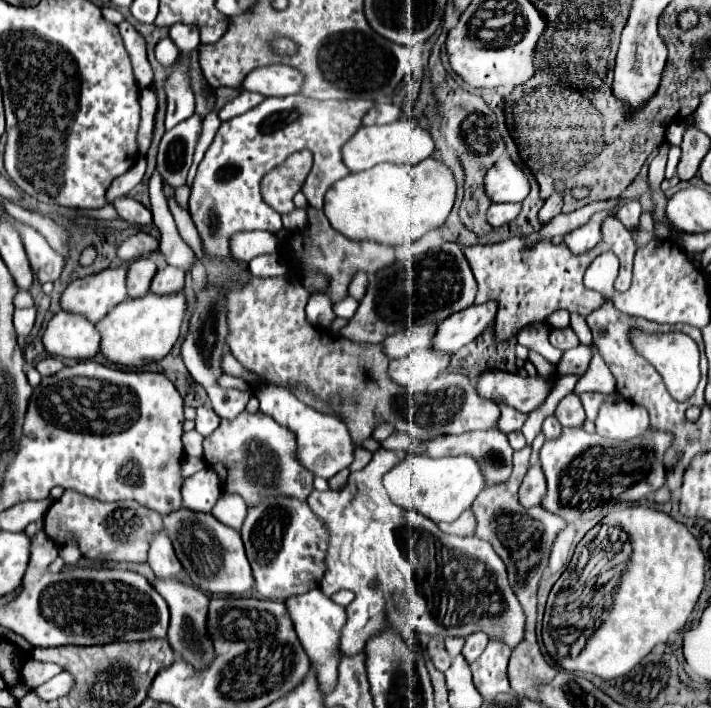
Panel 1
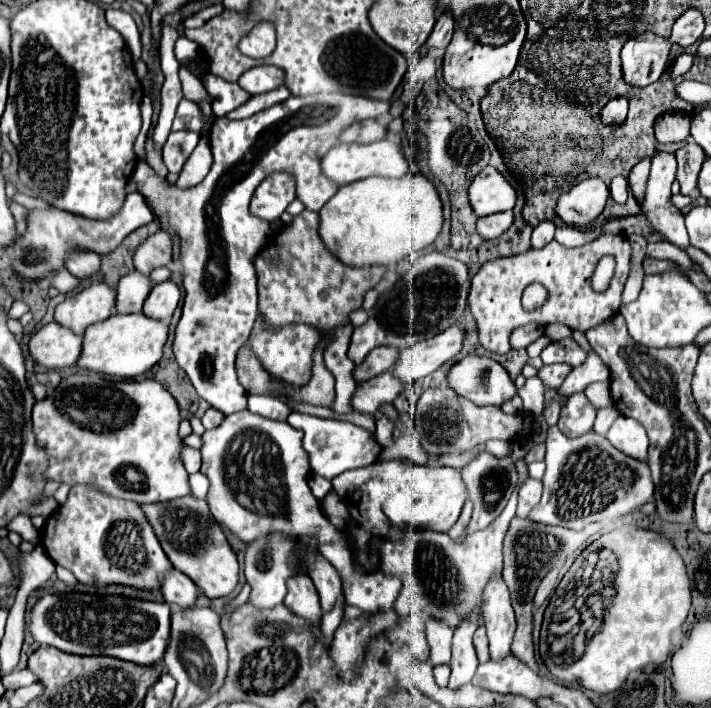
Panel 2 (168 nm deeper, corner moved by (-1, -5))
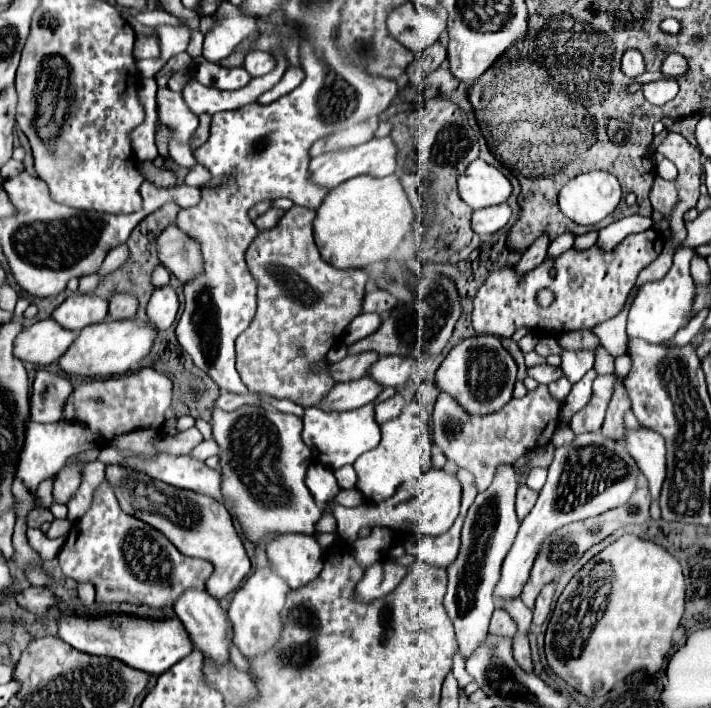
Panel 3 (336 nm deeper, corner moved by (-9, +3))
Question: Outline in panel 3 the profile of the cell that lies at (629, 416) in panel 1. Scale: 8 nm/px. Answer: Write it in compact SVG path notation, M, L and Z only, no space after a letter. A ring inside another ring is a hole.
M645 426L637 430L627 430L623 438L629 454L637 460L639 470L649 482L653 500L659 498L661 484L665 480L665 440L659 432L647 430Z

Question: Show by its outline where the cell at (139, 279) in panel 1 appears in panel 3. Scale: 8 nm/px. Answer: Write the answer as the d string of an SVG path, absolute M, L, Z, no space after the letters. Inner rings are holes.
M119 292L111 298L109 302L109 316L113 320L121 320L121 318L133 318L137 314L139 308L139 300L135 294L129 292Z

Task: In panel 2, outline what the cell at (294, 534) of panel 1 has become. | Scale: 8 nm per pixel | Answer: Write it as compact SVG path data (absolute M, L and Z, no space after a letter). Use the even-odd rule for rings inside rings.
M271 534L271 536L263 536L259 540L255 540L253 544L247 546L245 552L245 580L251 586L251 594L249 594L249 604L253 608L271 608L275 604L281 604L285 598L285 580L299 572L299 562L297 558L293 558L295 554L295 544L293 538L289 536L281 536L281 534Z

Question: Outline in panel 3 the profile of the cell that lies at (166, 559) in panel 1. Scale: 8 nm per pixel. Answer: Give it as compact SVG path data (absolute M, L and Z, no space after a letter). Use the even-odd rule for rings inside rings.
M187 588L175 602L175 614L183 622L185 630L189 632L191 640L195 646L205 652L205 656L213 658L215 662L227 662L229 660L229 640L227 640L227 630L229 630L229 620L225 610L219 606L217 598L207 594L207 590L199 588Z

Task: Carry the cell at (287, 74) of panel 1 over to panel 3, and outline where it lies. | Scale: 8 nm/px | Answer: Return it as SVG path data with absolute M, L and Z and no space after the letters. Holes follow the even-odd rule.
M249 52L245 56L243 66L255 78L255 76L265 76L267 72L273 72L273 68L277 66L277 60L273 58L273 54L267 54L267 52Z

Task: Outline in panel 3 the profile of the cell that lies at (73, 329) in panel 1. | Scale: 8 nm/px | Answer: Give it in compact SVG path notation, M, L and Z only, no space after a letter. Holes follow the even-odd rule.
M45 318L25 328L15 340L15 356L37 366L55 364L75 342L77 332L63 328L53 318Z

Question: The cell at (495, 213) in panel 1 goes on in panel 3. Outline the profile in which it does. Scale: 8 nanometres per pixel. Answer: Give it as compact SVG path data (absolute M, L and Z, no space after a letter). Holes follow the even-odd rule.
M497 204L497 206L489 206L483 210L475 210L473 212L473 230L479 236L489 236L495 234L497 230L501 230L511 218L511 208L507 204Z

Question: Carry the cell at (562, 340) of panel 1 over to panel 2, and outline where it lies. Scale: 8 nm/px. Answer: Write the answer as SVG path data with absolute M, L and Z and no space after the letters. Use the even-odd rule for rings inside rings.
M573 338L551 342L541 352L543 364L569 364L569 366L577 368L577 366L581 366L585 362L585 358L587 358L585 350L581 350L579 344Z

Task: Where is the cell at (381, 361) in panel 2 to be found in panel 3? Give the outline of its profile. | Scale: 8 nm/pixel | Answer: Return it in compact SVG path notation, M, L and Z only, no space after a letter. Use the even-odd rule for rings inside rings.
M363 352L363 354L351 354L347 358L343 358L337 364L329 364L329 372L337 382L351 382L351 380L359 380L363 378L369 368L373 366L373 362L377 362L379 356L377 352Z

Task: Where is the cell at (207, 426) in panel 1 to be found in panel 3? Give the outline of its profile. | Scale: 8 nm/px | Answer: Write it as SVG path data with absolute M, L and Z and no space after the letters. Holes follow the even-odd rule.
M223 392L223 394L217 398L215 408L221 408L221 410L229 412L229 410L237 410L237 408L239 408L239 406L243 406L243 404L255 404L255 406L259 406L259 404L261 404L261 400L259 400L259 396L257 396L257 394L237 396L237 394Z

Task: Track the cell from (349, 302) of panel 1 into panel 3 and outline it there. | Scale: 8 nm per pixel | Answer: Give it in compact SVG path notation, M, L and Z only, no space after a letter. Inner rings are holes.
M367 312L359 314L359 316L349 324L347 334L345 334L345 342L347 342L347 344L353 344L353 342L357 342L357 340L361 340L361 338L365 338L365 336L369 336L369 334L373 334L379 324L381 324L381 316L379 316L379 314L375 314L375 312L371 312L371 314L367 314Z

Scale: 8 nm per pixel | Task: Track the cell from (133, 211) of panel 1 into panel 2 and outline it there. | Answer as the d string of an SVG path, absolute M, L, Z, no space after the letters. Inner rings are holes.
M131 192L125 198L125 204L121 212L109 220L89 220L83 216L75 216L57 208L45 208L45 210L29 210L27 220L27 232L23 236L17 236L11 250L11 266L17 276L23 280L41 280L51 276L53 272L61 270L65 266L65 260L71 252L83 250L83 252L95 252L95 254L109 254L113 248L117 248L133 230L153 222L153 212L145 204L143 196L139 192Z

